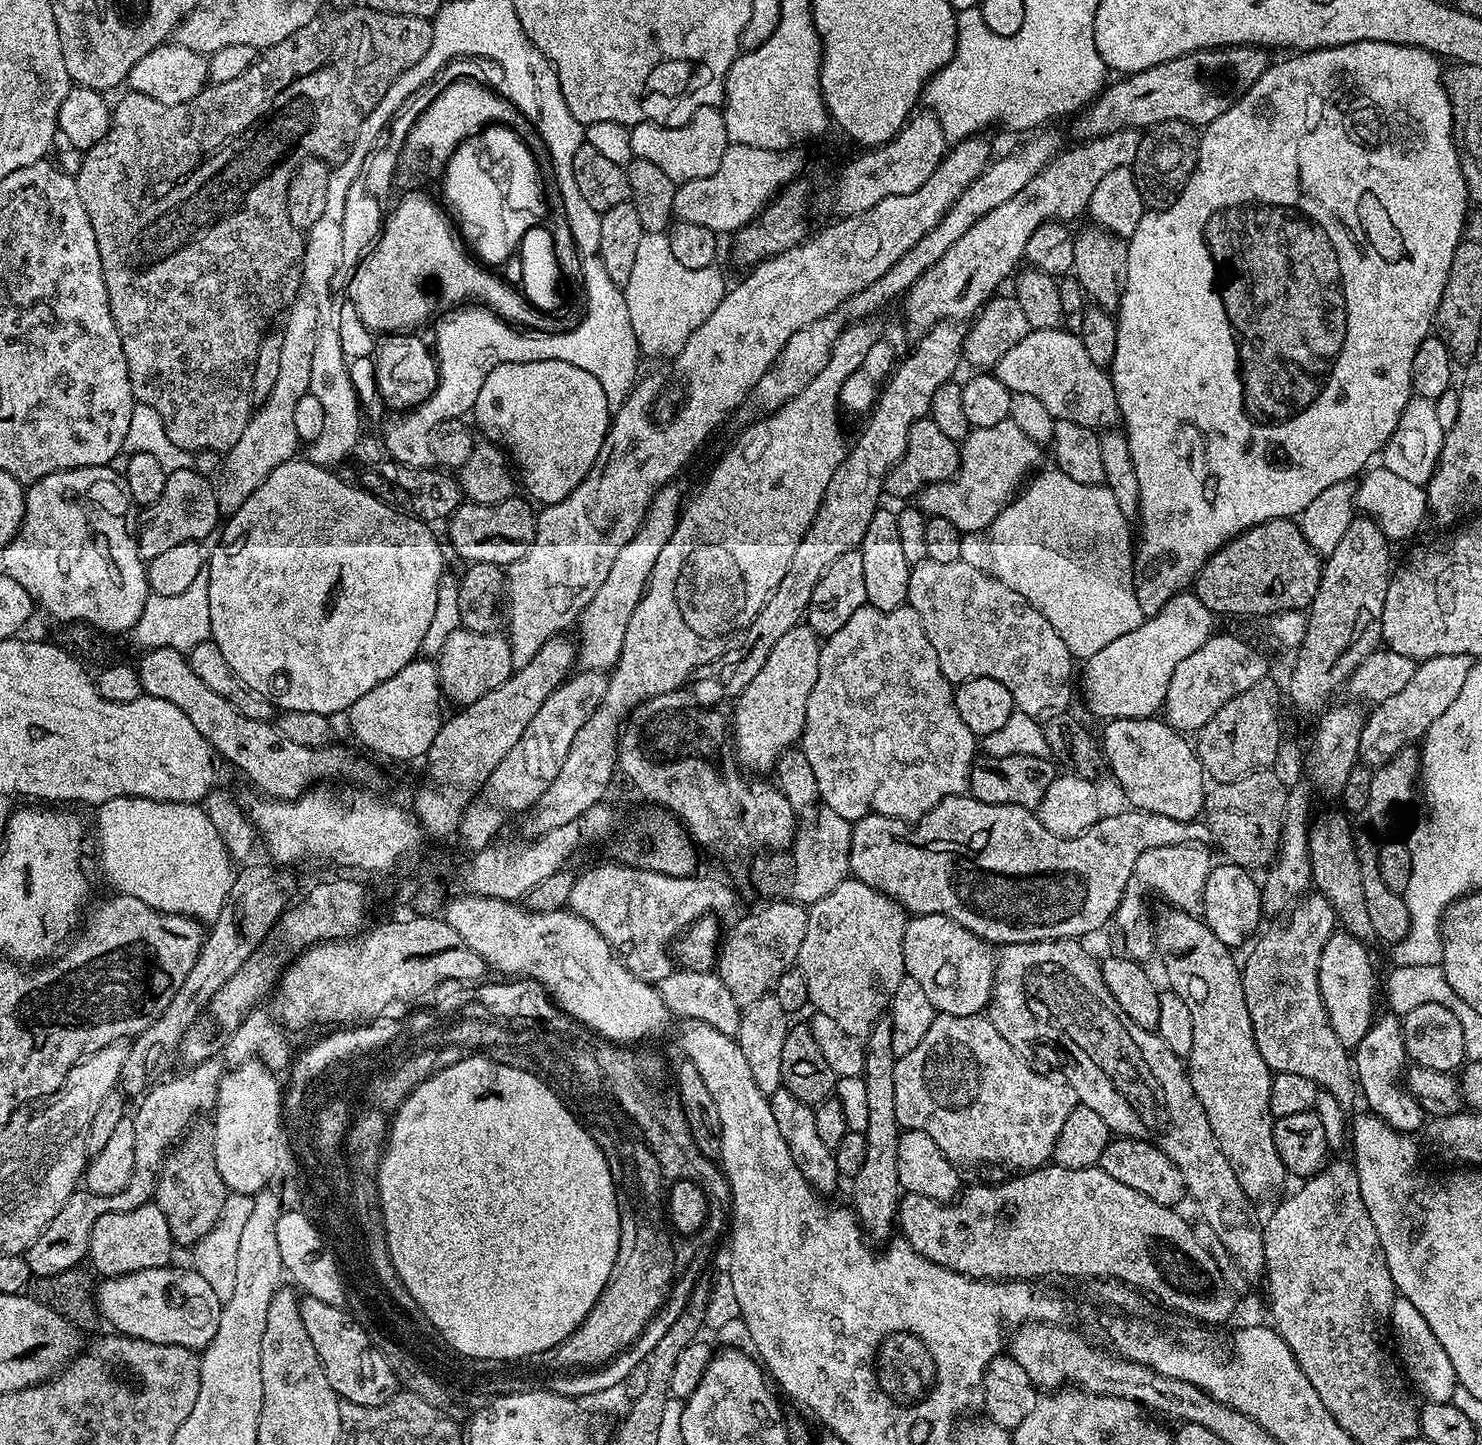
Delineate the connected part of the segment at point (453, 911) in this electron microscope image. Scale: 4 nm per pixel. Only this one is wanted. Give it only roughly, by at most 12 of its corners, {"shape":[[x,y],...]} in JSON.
{"shape":[[459,894],[442,919],[620,1046],[670,1021],[571,910]]}

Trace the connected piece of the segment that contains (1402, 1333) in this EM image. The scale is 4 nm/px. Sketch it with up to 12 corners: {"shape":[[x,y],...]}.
{"shape":[[1397,1295],[1391,1335],[1411,1387],[1449,1402],[1454,1365],[1426,1318]]}

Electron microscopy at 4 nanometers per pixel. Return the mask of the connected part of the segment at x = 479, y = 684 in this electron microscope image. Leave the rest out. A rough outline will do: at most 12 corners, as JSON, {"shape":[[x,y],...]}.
{"shape":[[459,627],[438,657],[440,690],[478,702],[514,669],[507,635]]}

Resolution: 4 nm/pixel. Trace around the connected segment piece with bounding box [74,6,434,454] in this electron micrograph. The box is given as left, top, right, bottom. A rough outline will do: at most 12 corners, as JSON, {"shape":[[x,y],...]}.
{"shape":[[321,14],[74,174],[135,403],[226,454],[301,295],[286,190],[432,20]]}

